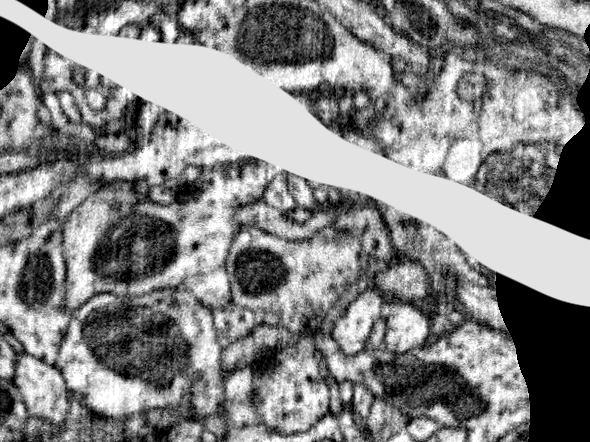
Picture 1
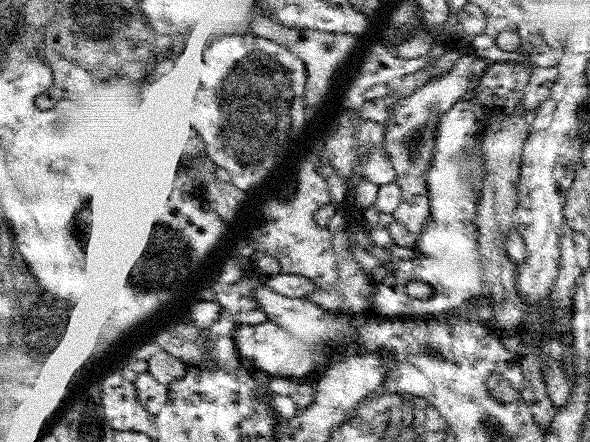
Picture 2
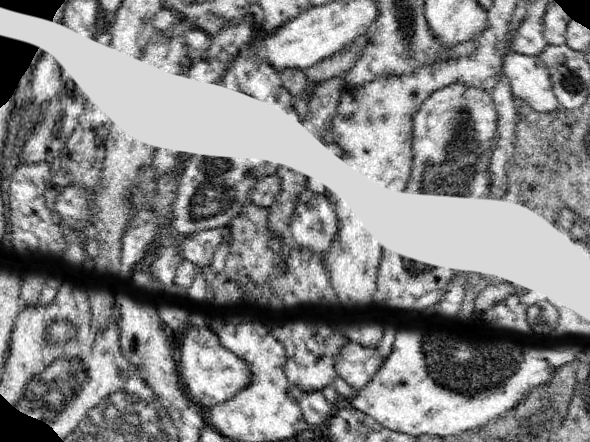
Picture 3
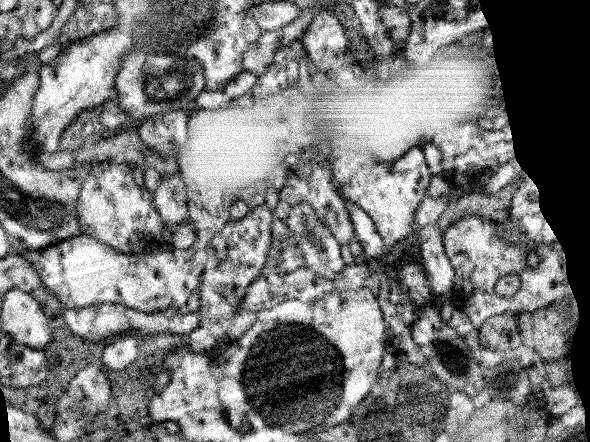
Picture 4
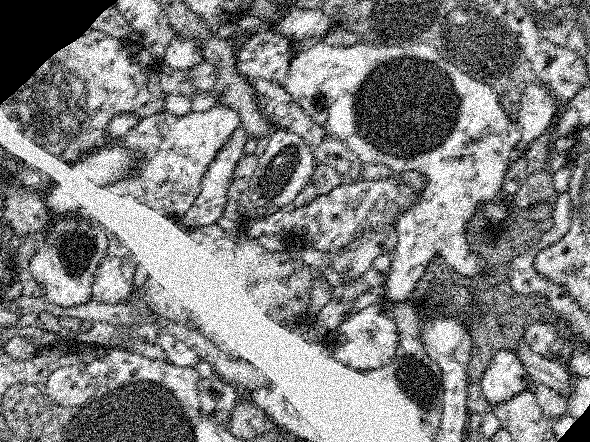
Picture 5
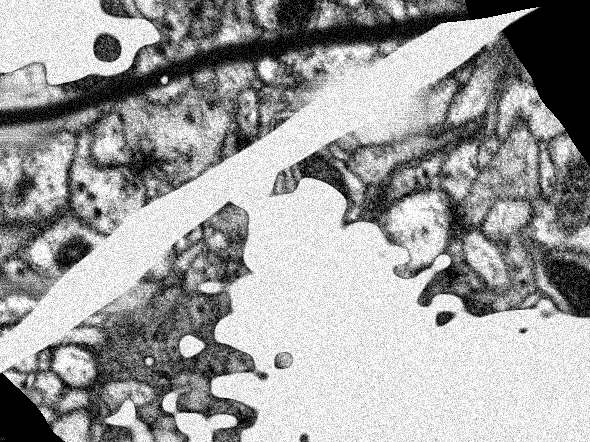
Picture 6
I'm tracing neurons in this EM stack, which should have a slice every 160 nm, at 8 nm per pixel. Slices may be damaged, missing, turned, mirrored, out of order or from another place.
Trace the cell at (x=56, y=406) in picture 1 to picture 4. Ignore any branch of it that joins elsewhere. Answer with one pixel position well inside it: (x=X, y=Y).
(x=23, y=320)

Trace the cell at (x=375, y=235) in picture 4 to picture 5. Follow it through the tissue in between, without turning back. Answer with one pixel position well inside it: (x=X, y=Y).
(x=208, y=206)

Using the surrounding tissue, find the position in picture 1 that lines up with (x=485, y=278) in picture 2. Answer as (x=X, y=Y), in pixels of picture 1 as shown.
(x=383, y=55)

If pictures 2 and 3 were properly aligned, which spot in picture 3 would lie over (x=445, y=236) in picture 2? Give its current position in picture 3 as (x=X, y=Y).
(x=151, y=273)

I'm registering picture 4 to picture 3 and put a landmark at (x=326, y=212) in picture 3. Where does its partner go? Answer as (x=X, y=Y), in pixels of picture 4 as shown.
(x=164, y=187)

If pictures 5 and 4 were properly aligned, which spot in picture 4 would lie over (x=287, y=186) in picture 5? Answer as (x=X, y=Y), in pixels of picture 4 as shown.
(x=293, y=230)

